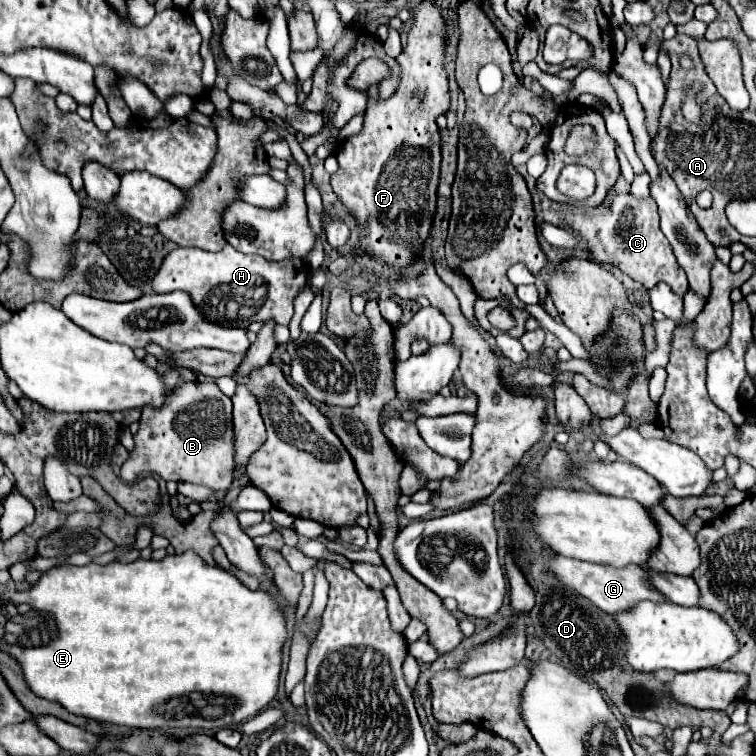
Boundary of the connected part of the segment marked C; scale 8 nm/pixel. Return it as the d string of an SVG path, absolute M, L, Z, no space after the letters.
M617 195L607 211L597 215L583 213L565 213L563 219L579 231L581 239L587 245L587 251L597 257L601 263L615 263L625 273L633 273L633 279L639 281L645 289L655 287L657 283L667 283L677 295L687 293L687 277L685 271L675 261L671 245L667 237L659 229L657 205L653 199L633 199L631 195Z

